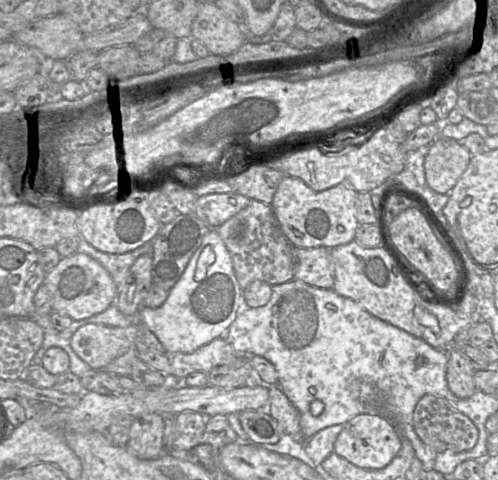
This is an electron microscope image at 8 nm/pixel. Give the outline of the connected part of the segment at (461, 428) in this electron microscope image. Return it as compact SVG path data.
M425 395L418 401L413 412L413 427L421 441L437 452L459 453L468 451L476 445L478 440L478 429L474 423L467 416L453 408L446 399L433 395Z

